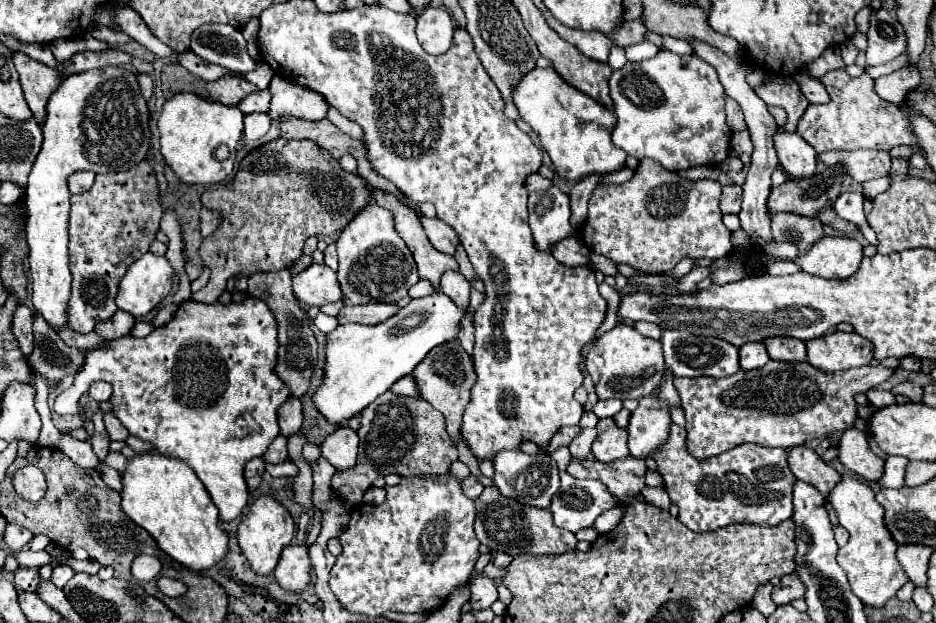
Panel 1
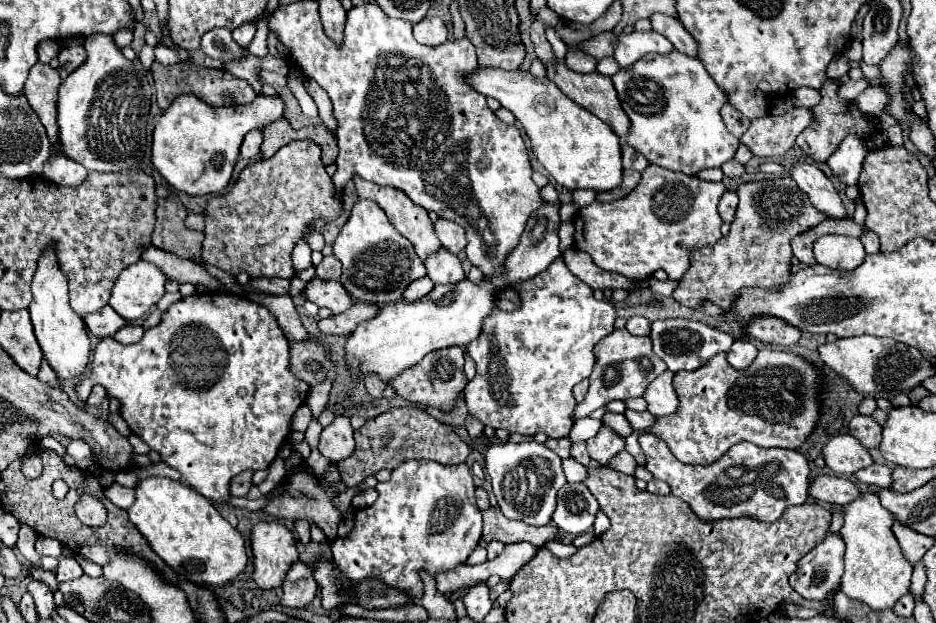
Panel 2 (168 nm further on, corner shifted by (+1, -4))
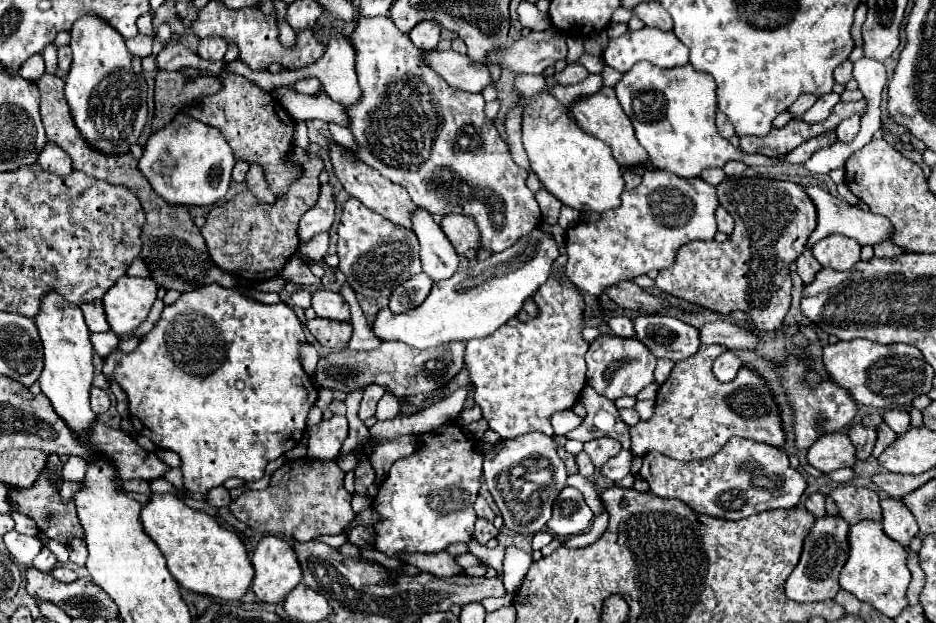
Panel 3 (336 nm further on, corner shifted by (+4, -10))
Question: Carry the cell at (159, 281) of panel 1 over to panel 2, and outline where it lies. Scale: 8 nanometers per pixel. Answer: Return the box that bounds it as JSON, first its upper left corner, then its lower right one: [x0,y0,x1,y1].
[110,260,166,322]

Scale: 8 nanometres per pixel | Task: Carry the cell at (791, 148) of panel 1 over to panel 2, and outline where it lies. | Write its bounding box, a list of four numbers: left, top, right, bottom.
[790,164,846,218]

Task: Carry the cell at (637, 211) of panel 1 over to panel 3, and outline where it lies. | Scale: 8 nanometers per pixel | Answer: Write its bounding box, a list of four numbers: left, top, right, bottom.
[567,168,719,296]

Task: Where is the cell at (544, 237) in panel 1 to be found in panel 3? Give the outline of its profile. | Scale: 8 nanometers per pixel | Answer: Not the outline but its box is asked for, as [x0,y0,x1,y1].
[373,226,559,350]

